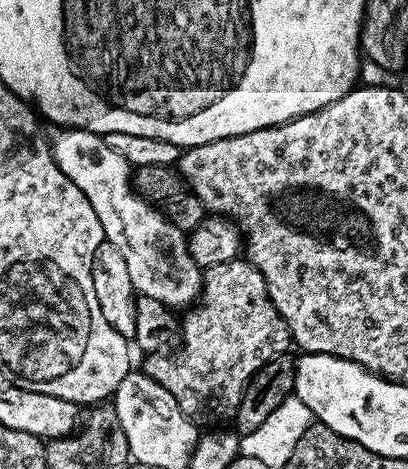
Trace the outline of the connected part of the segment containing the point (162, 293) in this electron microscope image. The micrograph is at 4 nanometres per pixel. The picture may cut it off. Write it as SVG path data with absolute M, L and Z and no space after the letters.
M60 127L55 132L56 134L51 134L50 137L52 158L62 171L62 175L66 175L66 179L70 179L70 183L74 183L74 187L78 187L78 191L82 191L82 195L86 195L86 199L90 199L90 207L94 207L94 215L98 215L99 232L102 234L103 240L114 243L114 247L118 247L118 251L122 255L122 259L126 259L133 290L141 298L149 297L147 299L149 302L163 305L173 311L180 311L191 306L200 296L201 267L198 263L194 263L194 259L190 255L186 234L176 227L153 202L145 201L133 189L134 166L126 159L122 159L122 155L118 155L118 151L106 147L104 138L99 133L71 127Z

